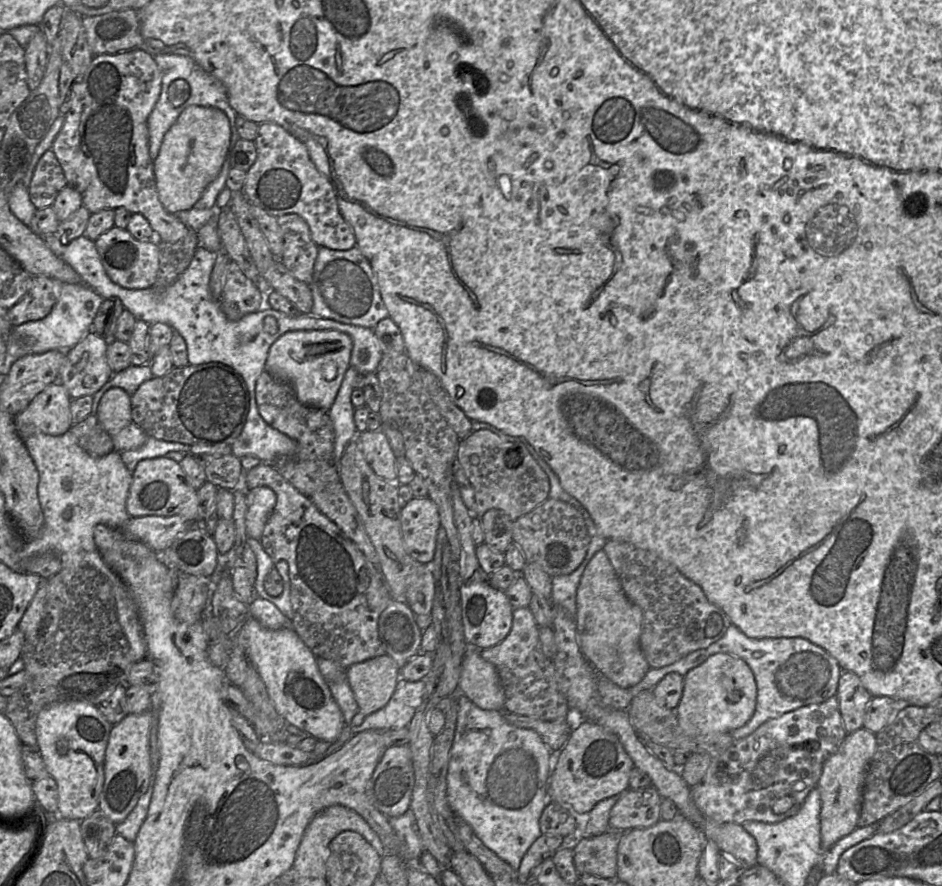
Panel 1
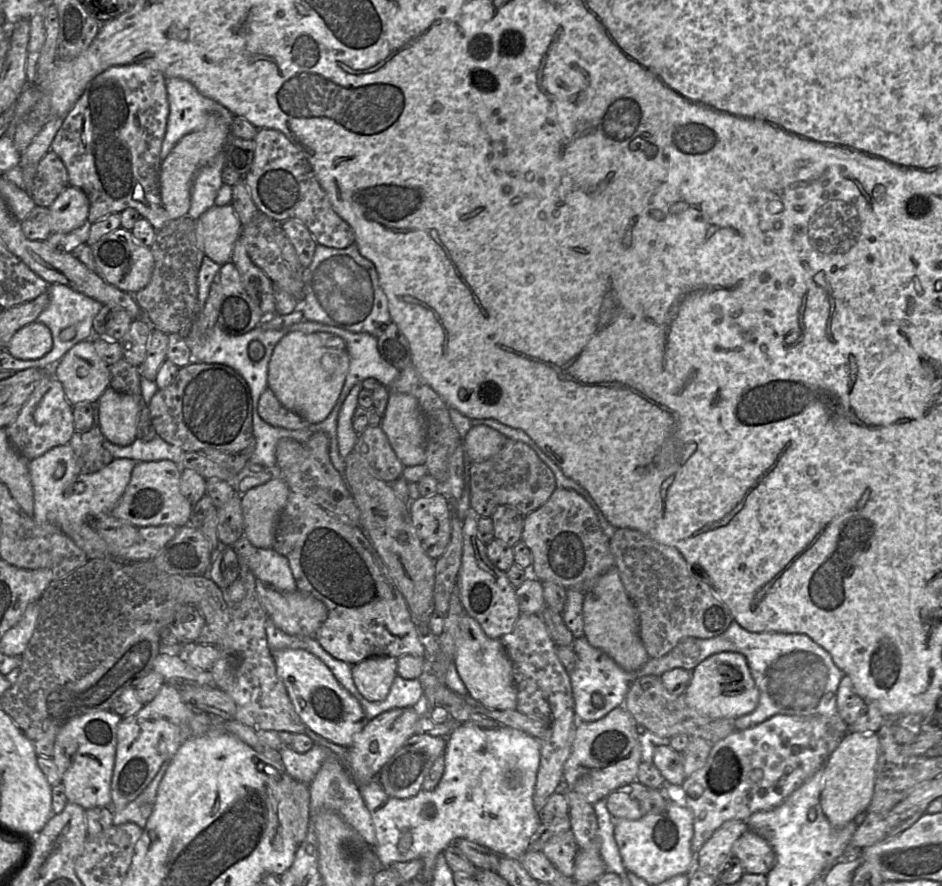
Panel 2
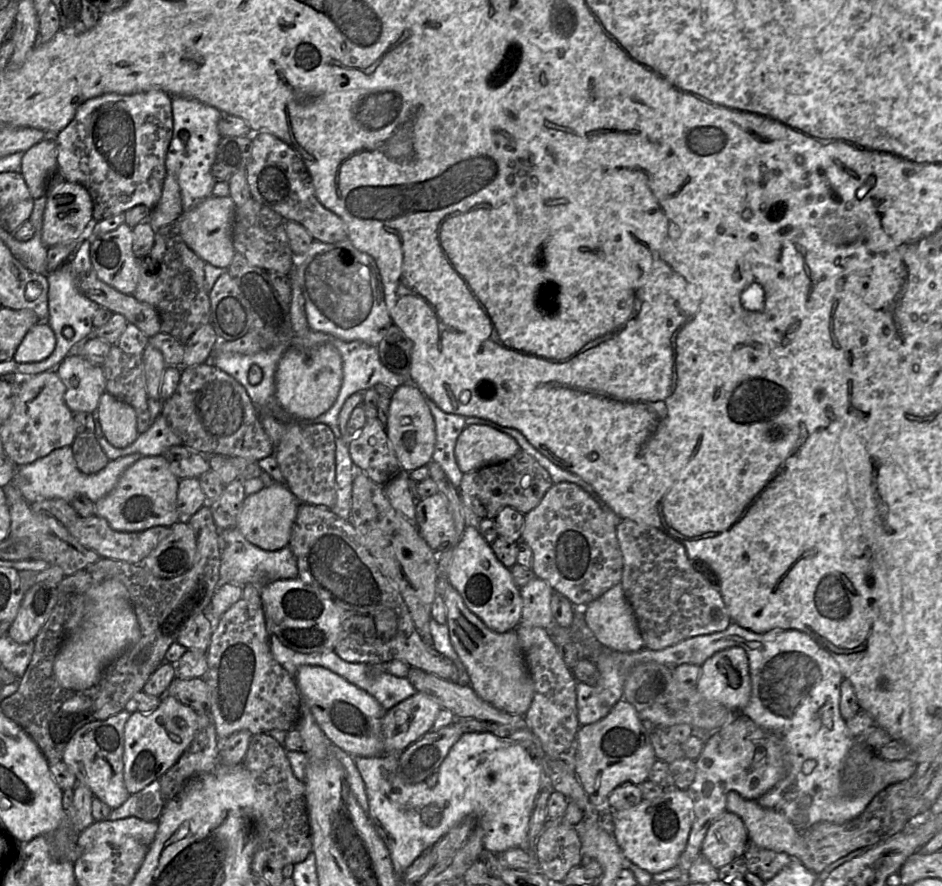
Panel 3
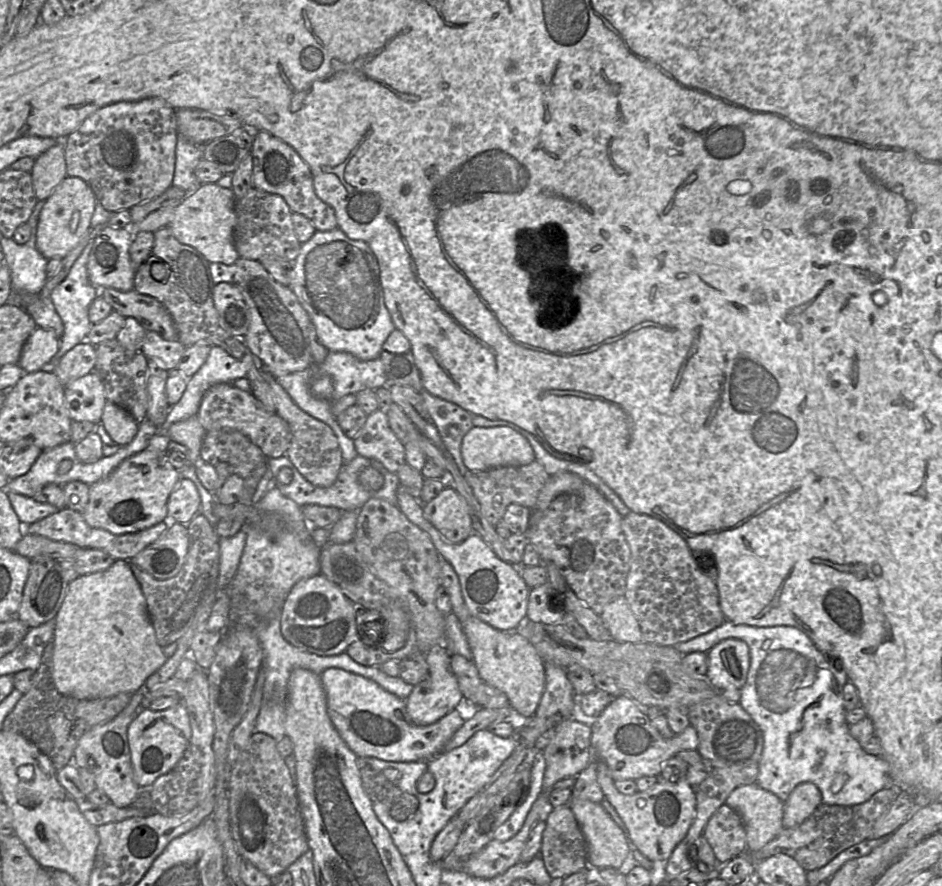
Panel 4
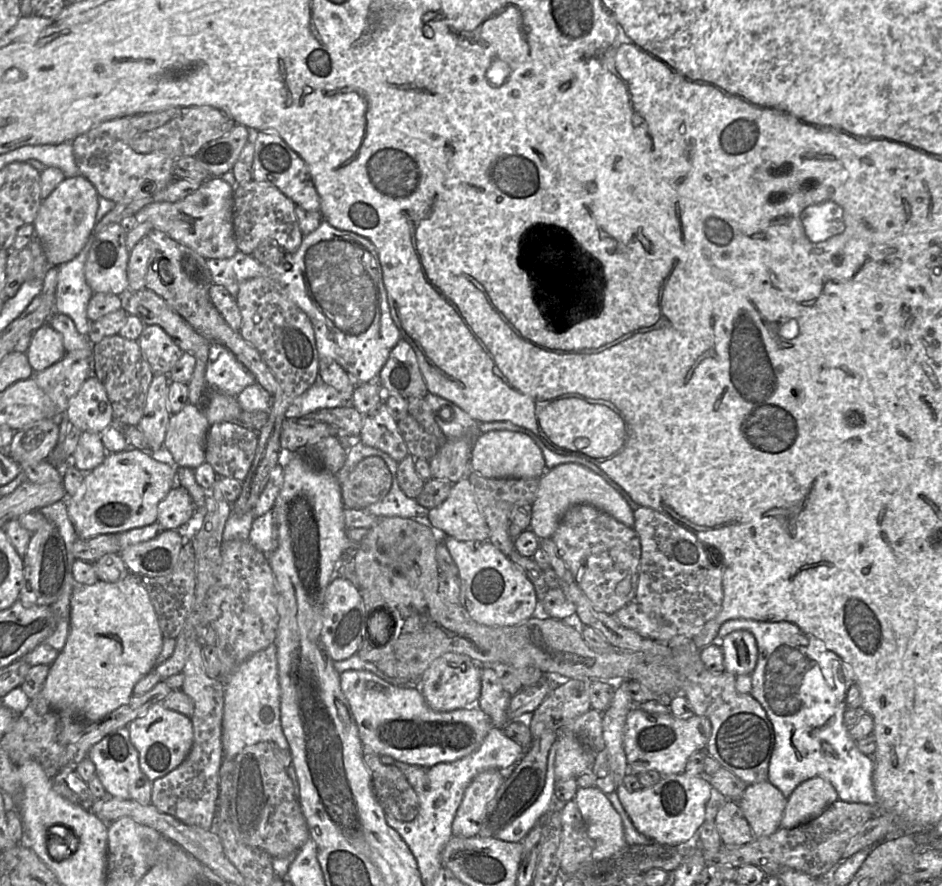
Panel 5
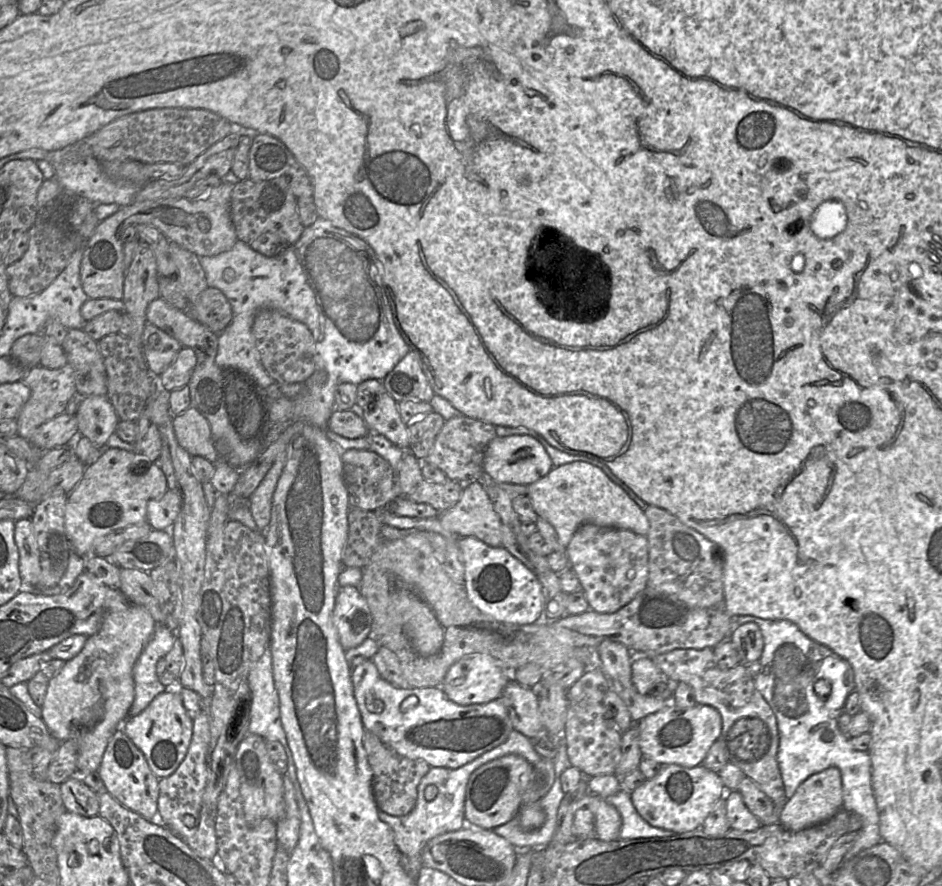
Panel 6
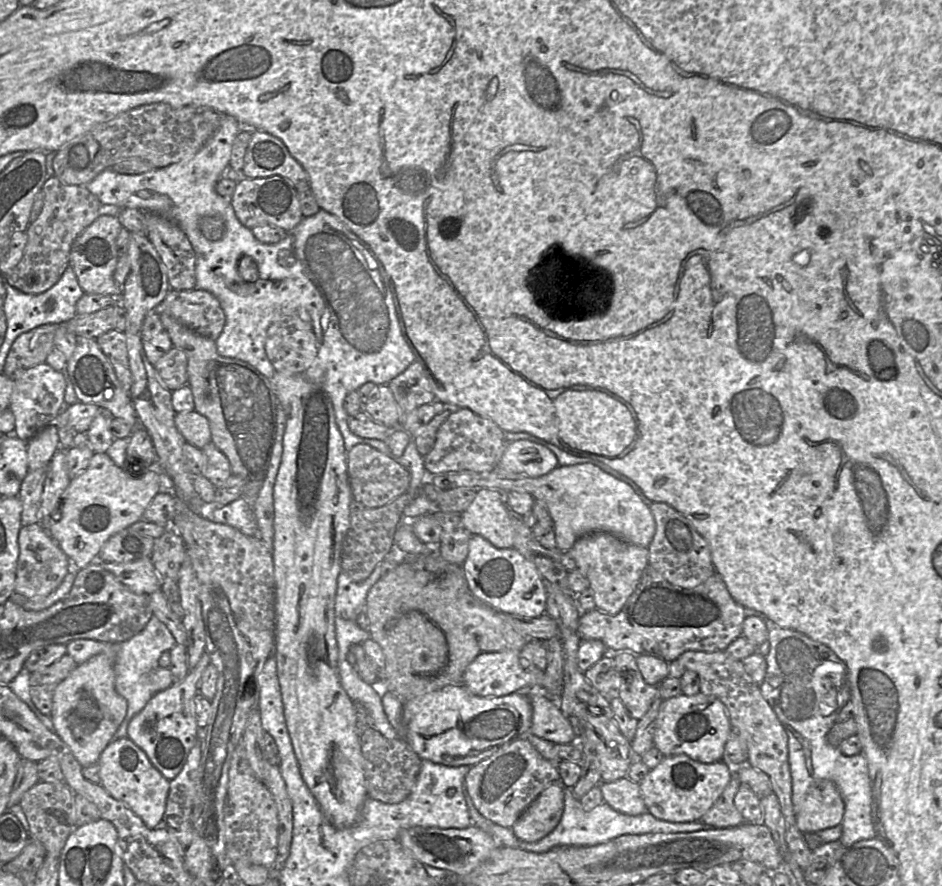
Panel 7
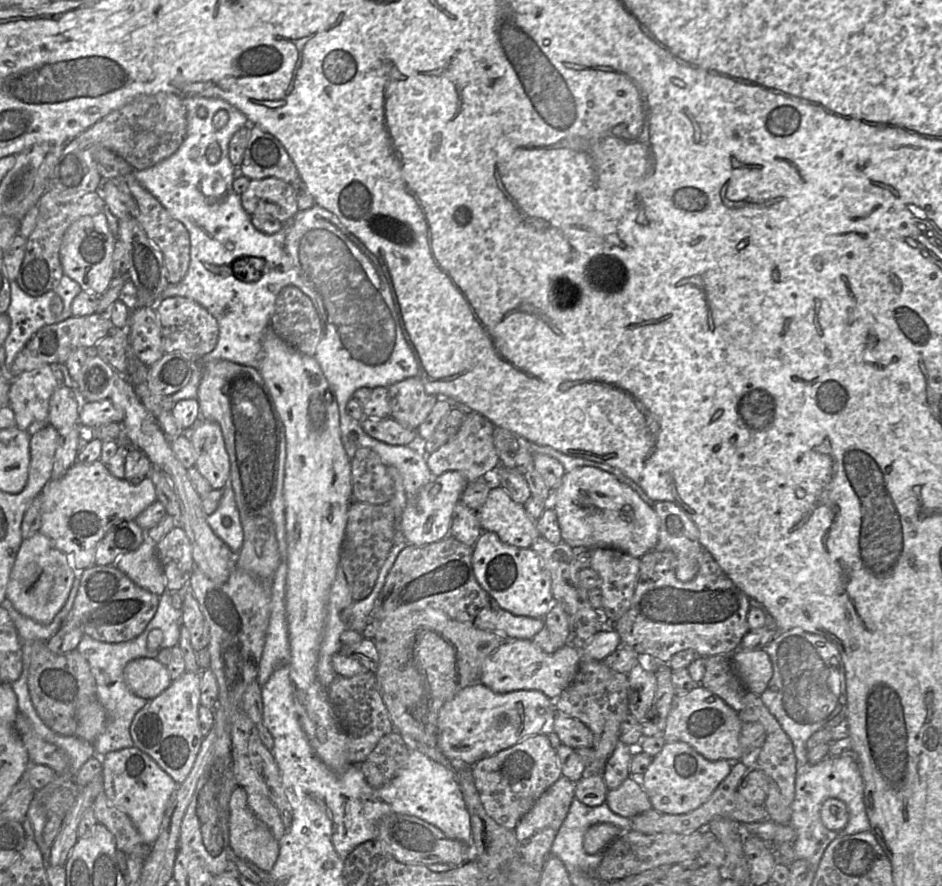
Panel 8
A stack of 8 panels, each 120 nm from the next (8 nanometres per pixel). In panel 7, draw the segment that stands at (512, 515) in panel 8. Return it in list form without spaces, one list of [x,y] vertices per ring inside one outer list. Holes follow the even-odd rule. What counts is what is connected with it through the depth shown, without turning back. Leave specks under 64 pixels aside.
[[[480,488],[466,510],[462,522],[473,535],[481,535],[497,548],[513,548],[514,529],[503,492]]]

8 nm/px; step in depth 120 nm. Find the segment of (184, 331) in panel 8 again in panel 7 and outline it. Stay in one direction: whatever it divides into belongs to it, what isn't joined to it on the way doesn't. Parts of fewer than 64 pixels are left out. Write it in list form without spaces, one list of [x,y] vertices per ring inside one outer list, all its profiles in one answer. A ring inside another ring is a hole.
[[[172,290],[156,309],[165,312],[193,332],[216,341],[226,321],[217,298],[206,290]]]

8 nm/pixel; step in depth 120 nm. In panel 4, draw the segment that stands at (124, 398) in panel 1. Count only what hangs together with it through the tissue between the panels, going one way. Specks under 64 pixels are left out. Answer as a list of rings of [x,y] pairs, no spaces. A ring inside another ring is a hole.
[[[108,400],[101,423],[114,442],[121,446],[131,443],[139,429],[139,423],[126,409]]]

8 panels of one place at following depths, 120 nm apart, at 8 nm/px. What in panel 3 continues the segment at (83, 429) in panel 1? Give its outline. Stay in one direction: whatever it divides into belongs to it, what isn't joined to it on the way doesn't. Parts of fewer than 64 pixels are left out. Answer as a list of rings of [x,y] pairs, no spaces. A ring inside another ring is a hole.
[[[94,434],[77,435],[71,447],[77,467],[84,474],[98,473],[110,461]]]

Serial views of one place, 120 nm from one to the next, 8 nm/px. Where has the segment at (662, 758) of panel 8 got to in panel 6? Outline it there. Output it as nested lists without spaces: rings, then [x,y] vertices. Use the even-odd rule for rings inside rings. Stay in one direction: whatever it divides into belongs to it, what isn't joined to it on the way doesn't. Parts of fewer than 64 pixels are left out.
[[[670,764],[663,766],[654,778],[645,780],[634,789],[630,798],[639,815],[651,826],[682,834],[701,828],[721,799],[723,788],[724,784],[717,772],[701,765],[687,768]]]

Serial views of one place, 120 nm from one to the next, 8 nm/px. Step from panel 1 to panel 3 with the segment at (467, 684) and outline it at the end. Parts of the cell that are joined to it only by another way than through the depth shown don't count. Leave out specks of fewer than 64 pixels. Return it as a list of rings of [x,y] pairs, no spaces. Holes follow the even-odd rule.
[[[449,584],[443,595],[447,608],[447,625],[451,644],[464,665],[470,685],[485,701],[514,715],[525,716],[533,695],[534,684],[527,669],[515,630],[497,633],[471,612],[459,592]]]

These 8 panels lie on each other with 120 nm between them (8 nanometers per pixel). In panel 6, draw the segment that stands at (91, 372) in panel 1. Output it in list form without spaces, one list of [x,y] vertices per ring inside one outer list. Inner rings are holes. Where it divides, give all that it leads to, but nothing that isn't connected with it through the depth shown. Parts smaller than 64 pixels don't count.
[[[106,396],[84,397],[75,416],[78,421],[78,432],[99,448],[106,446],[120,421]]]

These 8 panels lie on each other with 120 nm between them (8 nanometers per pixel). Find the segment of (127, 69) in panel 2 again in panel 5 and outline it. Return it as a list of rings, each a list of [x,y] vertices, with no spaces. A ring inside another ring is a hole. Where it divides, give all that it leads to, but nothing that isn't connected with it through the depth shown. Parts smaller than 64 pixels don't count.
[[[130,117],[104,121],[72,140],[73,154],[80,174],[96,188],[100,197],[115,203],[153,196],[174,180],[174,159],[162,151],[135,152],[128,144]]]

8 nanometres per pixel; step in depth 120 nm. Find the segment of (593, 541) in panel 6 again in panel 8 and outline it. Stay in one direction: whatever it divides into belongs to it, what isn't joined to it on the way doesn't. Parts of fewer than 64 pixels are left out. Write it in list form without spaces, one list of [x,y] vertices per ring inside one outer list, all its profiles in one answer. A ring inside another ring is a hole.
[[[599,547],[589,549],[590,568],[601,578],[601,613],[614,623],[630,608],[640,569],[640,558],[619,549]]]

